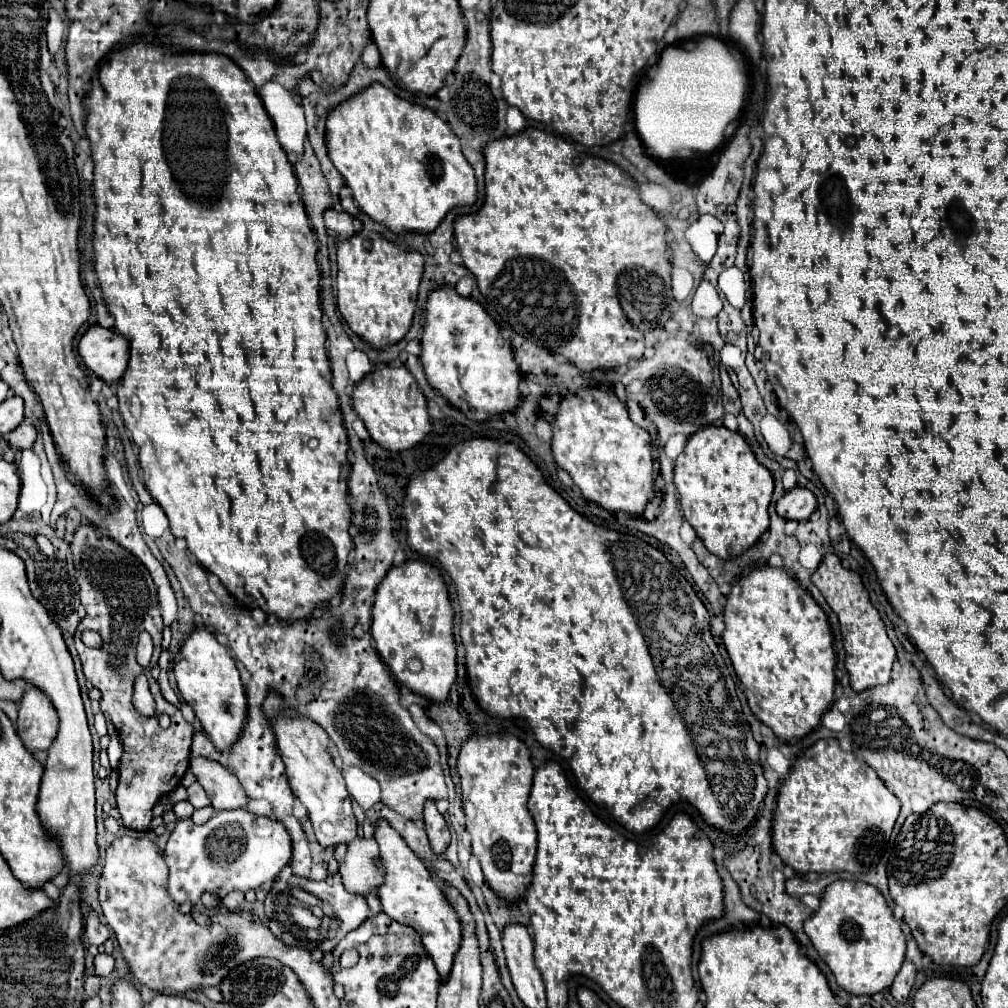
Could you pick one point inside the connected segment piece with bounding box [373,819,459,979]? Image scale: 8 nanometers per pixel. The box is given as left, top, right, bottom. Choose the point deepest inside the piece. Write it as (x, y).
(409, 895)

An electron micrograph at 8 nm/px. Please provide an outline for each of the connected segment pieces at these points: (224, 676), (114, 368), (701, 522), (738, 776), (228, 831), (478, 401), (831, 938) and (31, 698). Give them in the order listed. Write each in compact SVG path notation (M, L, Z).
M207 629L193 631L175 657L175 681L183 699L193 707L203 731L217 751L231 749L243 733L247 721L247 695L239 669L227 649Z
M99 325L89 327L79 339L79 357L85 367L105 383L115 383L129 359L129 343L125 337Z
M723 425L703 427L689 437L685 451L675 461L673 483L685 519L703 539L705 547L721 559L741 555L769 527L767 509L773 495L771 471L757 461L745 437Z
M497 439L463 441L455 445L445 459L437 463L437 467L431 467L425 473L413 473L405 489L403 517L407 521L407 543L411 549L423 559L441 565L457 589L461 611L459 635L465 647L469 685L475 691L473 695L477 703L487 713L503 719L525 717L533 727L535 739L543 747L569 761L579 787L595 803L607 805L615 819L633 833L643 833L655 827L669 805L679 799L687 799L697 807L709 825L729 835L741 835L751 825L767 793L767 781L759 765L759 745L755 743L749 723L741 711L733 677L711 635L709 611L695 595L689 581L659 549L643 543L635 535L619 533L585 519L581 513L571 509L571 505L555 489L549 487L543 473L529 457L525 457L525 453L517 449L505 451L505 445L501 445Z
M233 809L233 811L217 811L203 825L195 825L193 819L179 819L163 851L163 861L169 867L167 893L179 905L187 901L191 905L197 905L205 893L213 893L219 899L223 899L229 891L247 893L251 889L259 889L267 881L273 881L279 875L279 871L289 863L289 859L291 859L291 839L287 835L287 829L279 821L273 821L269 817L257 817L249 811Z
M433 287L425 305L425 325L421 337L421 363L425 369L425 377L433 389L437 389L451 405L459 407L469 419L485 421L491 415L513 411L521 399L519 381L521 371L513 359L513 349L509 343L503 343L501 333L495 321L485 313L485 309L469 297L461 297L453 287Z
M835 881L819 899L819 909L805 921L805 933L833 971L837 985L851 995L875 995L889 989L905 961L905 935L885 897L863 881Z
M29 687L19 703L17 733L31 753L47 751L57 735L57 711L35 687Z

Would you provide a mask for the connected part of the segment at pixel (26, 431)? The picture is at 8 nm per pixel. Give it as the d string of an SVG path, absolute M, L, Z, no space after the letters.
M21 423L15 431L9 433L9 445L17 451L23 451L23 449L31 449L33 443L35 443L35 437L37 437L37 431L33 425L27 425L27 423Z

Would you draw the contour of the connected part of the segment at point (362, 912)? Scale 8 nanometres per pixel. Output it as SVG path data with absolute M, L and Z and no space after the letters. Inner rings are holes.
M335 875L327 881L307 881L307 889L319 901L333 907L335 917L339 919L339 937L359 927L369 917L369 907L363 895L349 893L343 885L341 875Z

